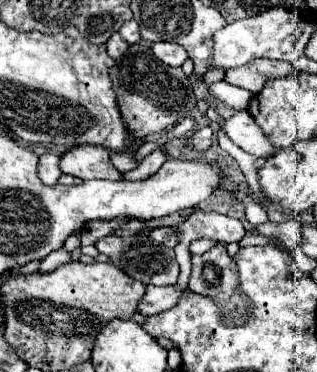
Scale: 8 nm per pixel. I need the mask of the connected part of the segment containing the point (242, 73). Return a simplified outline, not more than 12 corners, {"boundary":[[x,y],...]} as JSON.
{"boundary":[[261,58],[229,68],[225,80],[257,94],[269,80],[287,78],[291,62]]}

